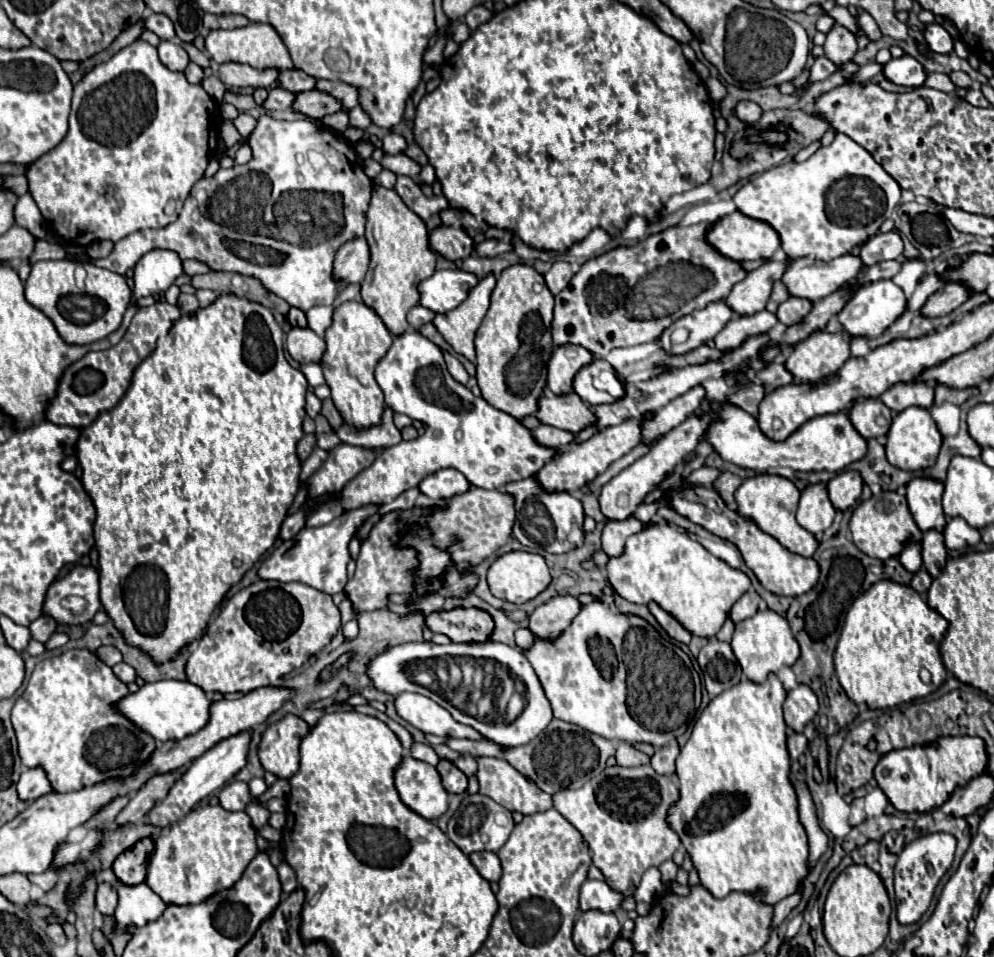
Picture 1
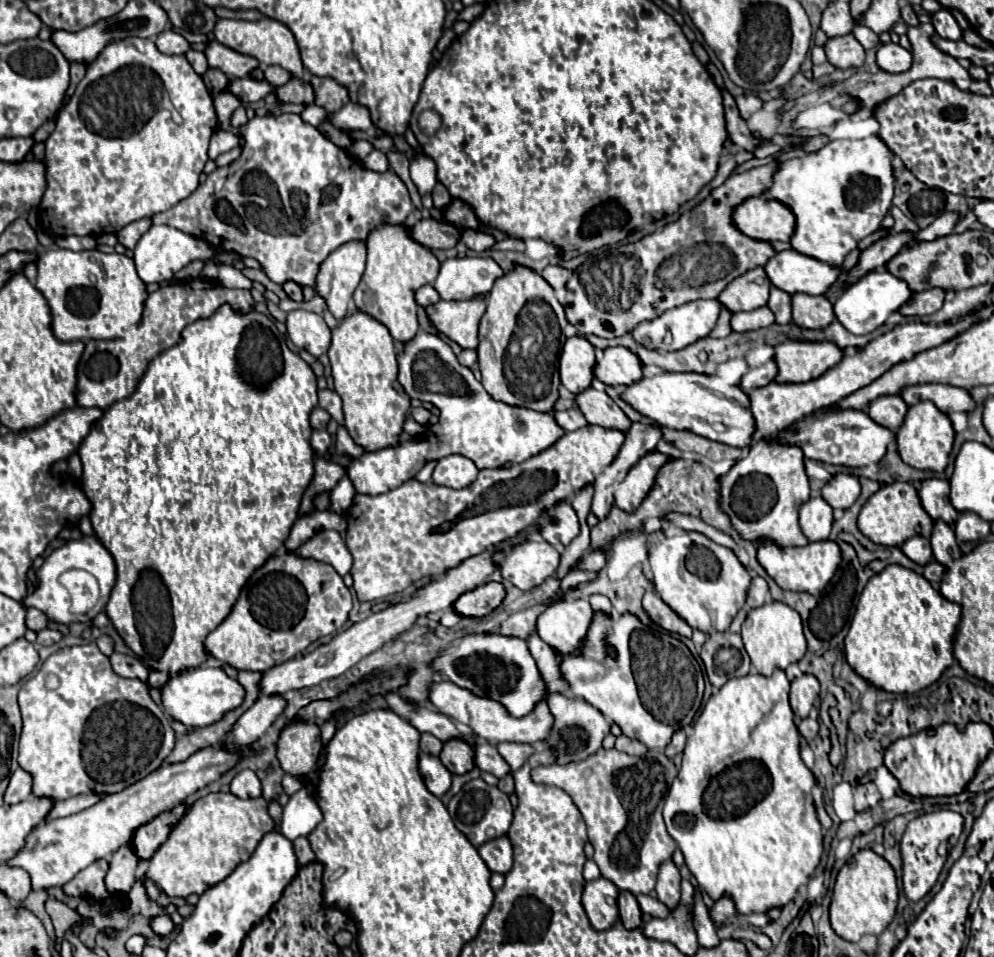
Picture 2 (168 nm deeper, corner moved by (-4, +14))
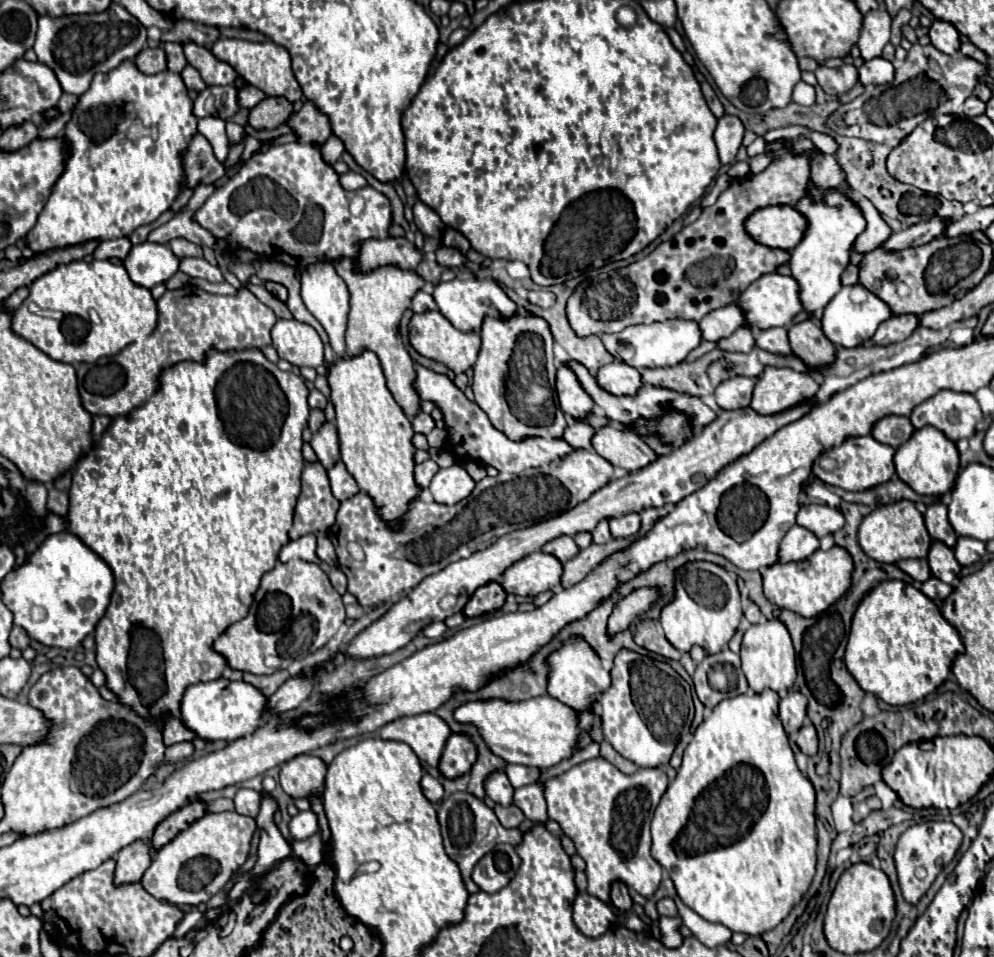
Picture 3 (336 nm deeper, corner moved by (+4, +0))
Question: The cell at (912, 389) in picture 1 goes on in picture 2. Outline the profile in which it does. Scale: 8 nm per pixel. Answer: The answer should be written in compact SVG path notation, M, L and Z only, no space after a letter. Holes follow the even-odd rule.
M916 384L908 386L900 394L908 406L914 406L922 400L930 400L938 406L940 412L970 412L974 410L976 402L972 394L964 388L956 388L950 384Z

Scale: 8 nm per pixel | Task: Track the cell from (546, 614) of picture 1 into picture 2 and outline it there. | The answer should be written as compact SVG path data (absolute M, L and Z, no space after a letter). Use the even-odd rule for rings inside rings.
M562 600L538 618L538 636L560 656L578 656L594 610L588 600Z

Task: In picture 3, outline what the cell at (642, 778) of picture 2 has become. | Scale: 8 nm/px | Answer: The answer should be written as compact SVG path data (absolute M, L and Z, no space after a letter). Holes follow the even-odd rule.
M592 758L572 766L568 772L554 776L544 786L544 798L548 802L548 816L560 824L564 836L572 838L578 854L586 862L588 894L610 904L610 888L616 880L626 884L630 890L650 898L662 880L662 868L650 854L650 822L662 794L668 788L668 776L660 768L638 768L634 774L624 774L604 758Z

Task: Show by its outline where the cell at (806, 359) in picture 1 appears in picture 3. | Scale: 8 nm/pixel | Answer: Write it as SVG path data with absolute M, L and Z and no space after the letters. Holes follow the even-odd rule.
M764 368L758 376L750 406L760 414L776 414L812 398L818 388L820 384L810 372L796 372L792 368Z

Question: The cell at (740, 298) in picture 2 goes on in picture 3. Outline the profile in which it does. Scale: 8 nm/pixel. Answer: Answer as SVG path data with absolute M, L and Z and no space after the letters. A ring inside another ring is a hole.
M732 302L724 308L716 308L708 312L708 316L704 316L698 324L700 324L704 340L718 342L720 338L730 336L736 328L746 326L748 322L744 316L744 308L740 308L738 302Z

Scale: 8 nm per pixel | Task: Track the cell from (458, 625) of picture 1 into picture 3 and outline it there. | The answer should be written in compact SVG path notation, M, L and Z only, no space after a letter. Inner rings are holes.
M490 582L490 584L478 588L470 596L470 600L464 608L464 616L476 618L476 616L482 616L486 612L496 612L496 610L502 608L504 598L506 598L506 592L502 590L502 586L496 584L496 582Z

